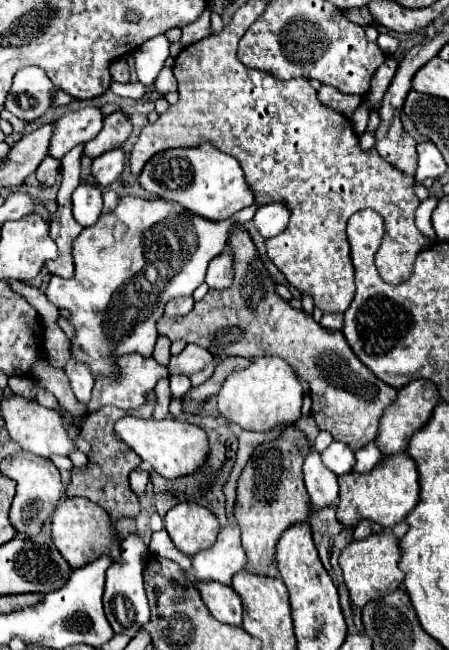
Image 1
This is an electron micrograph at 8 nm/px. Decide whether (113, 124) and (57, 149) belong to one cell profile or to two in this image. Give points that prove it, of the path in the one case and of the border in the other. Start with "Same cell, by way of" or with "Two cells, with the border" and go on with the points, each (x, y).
Two cells, with the border (84, 145), (87, 142), (90, 142), (102, 130), (104, 117)

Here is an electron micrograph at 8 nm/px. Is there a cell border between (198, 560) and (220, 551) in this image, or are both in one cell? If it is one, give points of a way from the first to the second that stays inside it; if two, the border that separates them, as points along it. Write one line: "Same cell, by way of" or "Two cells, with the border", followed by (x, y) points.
Same cell, by way of (208, 560)

